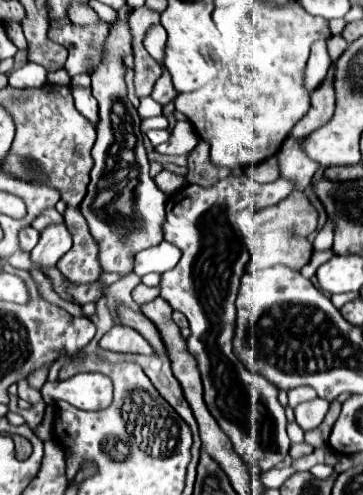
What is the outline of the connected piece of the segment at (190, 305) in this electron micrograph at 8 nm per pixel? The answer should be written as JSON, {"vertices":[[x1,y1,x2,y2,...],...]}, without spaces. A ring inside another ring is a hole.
{"vertices":[[246,175,242,177,226,177,224,181,212,185,212,187,200,187,200,185,186,185,184,189,176,191,176,195,170,195,166,199,166,221,162,225,164,241,174,243,182,249,180,263,172,269,162,273,160,281,160,297,166,299,176,311,184,313,190,323,190,337,186,339,190,355,198,361,198,371,204,385,204,401,208,405,208,411,218,421,222,431,230,437,234,451,250,465,258,465,262,471,268,471,282,463,282,459,288,455,290,439,286,435,286,415,284,407,278,401,278,389,264,379,258,373,252,373,246,369,246,365,232,353,232,339,234,339,234,327,236,327,236,293,240,287,240,279,244,275,244,269,250,261,250,253,244,245,244,237,240,233,240,227,236,223,236,213,252,205,254,197,254,209,264,209,270,205,276,205,292,191,292,183,284,183,284,179,276,179,272,183,254,183,254,189,250,193,250,179]]}

